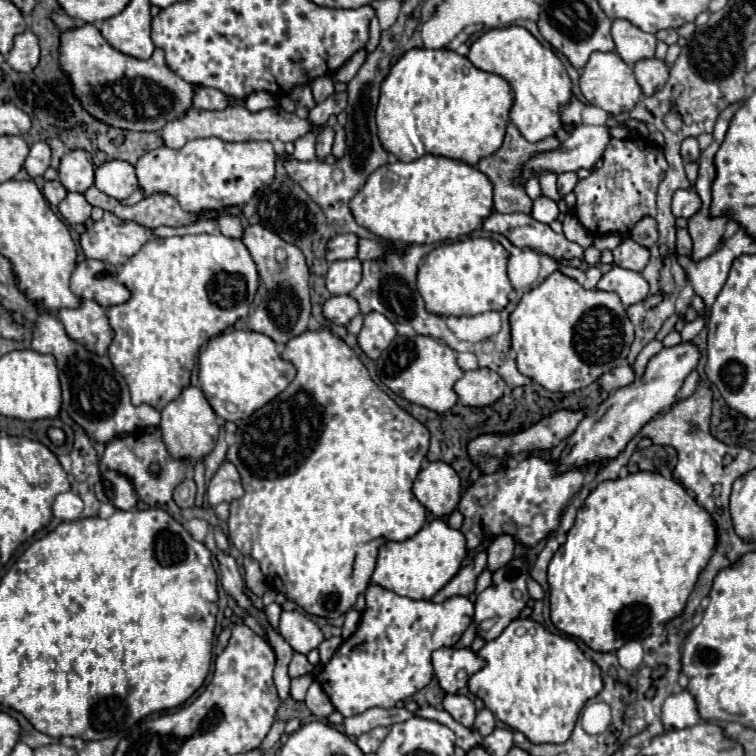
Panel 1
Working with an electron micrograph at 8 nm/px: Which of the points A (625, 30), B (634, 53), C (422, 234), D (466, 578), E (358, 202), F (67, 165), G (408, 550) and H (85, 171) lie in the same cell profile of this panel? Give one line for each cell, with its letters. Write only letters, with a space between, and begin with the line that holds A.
A B
C E
D
F H
G

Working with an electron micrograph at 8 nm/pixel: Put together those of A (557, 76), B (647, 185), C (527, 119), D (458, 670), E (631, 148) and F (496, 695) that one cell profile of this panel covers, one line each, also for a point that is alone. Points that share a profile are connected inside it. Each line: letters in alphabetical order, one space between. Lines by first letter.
A C
B E
D
F

